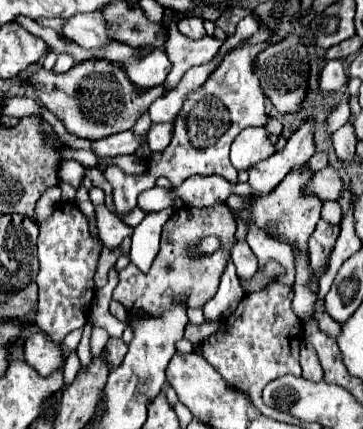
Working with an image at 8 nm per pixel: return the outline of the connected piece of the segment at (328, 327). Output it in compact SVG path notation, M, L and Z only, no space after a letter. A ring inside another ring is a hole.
M316 302L314 320L318 322L318 326L320 326L326 334L330 334L332 338L336 338L336 336L338 336L338 332L340 332L340 324L338 324L338 322L334 322L334 320L326 314L326 310L324 310L324 302Z

